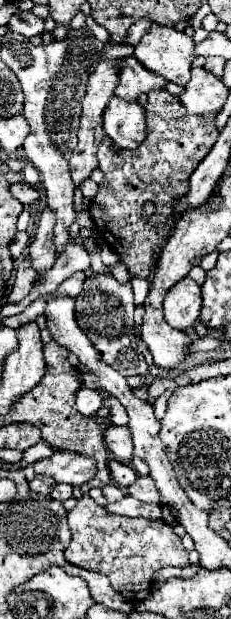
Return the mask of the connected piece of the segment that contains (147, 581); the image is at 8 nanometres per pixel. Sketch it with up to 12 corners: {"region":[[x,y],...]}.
{"region":[[89,494],[65,558],[131,602],[159,568],[189,566],[167,522],[109,514]]}

